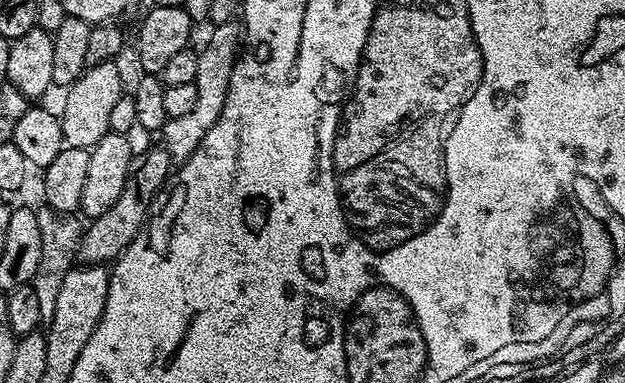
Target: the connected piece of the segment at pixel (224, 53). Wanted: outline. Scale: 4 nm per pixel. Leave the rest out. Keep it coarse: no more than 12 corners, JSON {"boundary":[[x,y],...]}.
{"boundary":[[239,22],[217,23],[199,48],[198,102],[169,118],[162,146],[176,165],[222,117],[242,50]]}

